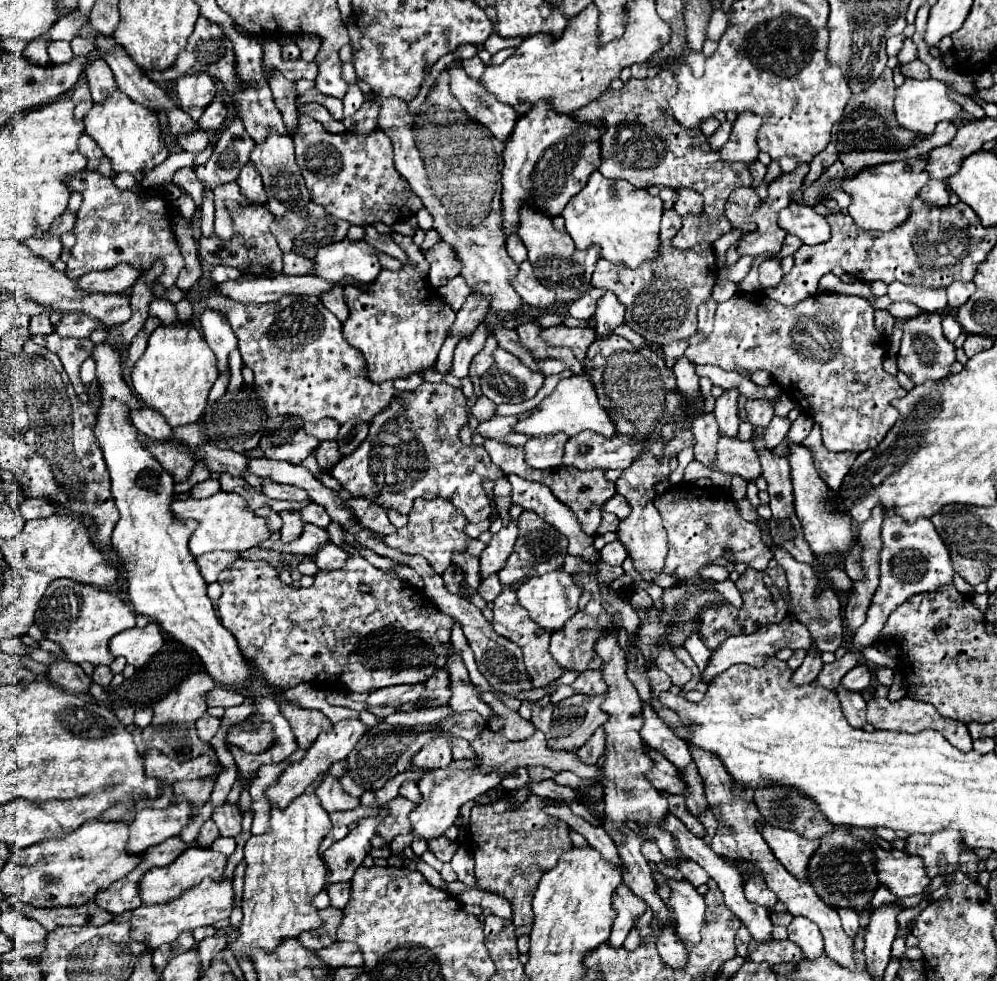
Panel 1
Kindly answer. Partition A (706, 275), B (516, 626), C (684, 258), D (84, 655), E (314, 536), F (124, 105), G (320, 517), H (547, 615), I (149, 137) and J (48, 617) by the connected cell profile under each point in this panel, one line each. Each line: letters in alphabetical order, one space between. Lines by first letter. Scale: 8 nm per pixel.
A C
B
D J
E
F I
G
H

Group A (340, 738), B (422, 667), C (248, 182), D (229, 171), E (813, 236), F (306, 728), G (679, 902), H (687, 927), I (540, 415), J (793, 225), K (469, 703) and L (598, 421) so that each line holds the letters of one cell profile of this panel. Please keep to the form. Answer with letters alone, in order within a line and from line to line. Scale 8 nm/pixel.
A
B
C
D
E J
F
G H
I L
K

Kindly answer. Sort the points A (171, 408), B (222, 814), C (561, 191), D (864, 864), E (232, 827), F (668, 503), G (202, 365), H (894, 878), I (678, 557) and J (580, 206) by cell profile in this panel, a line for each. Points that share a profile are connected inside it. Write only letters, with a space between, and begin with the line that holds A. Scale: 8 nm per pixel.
A G
B E
C
D
F I
H
J

